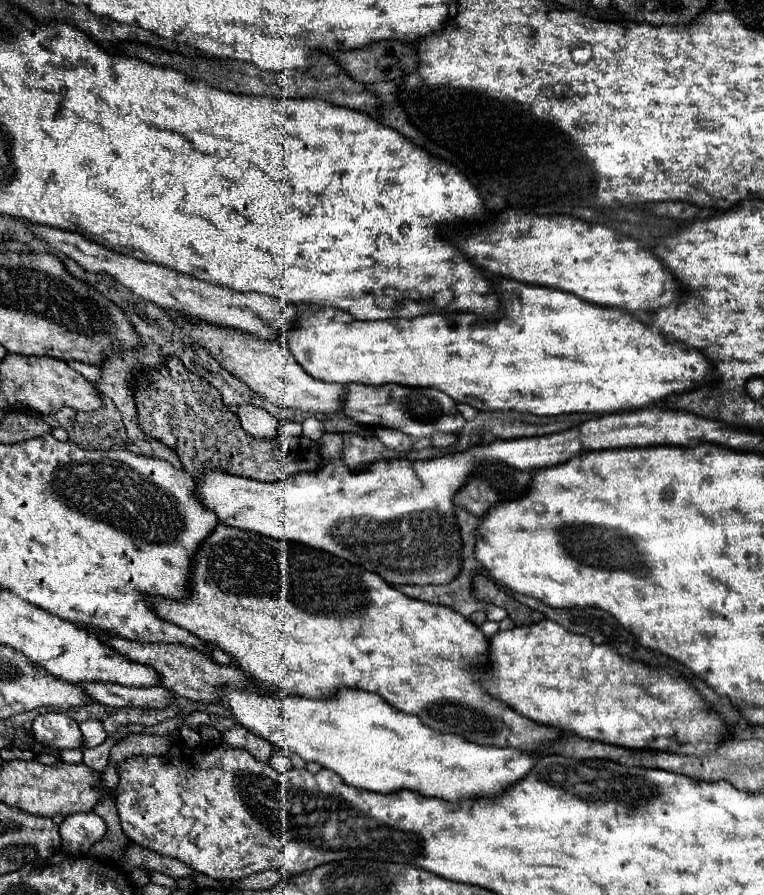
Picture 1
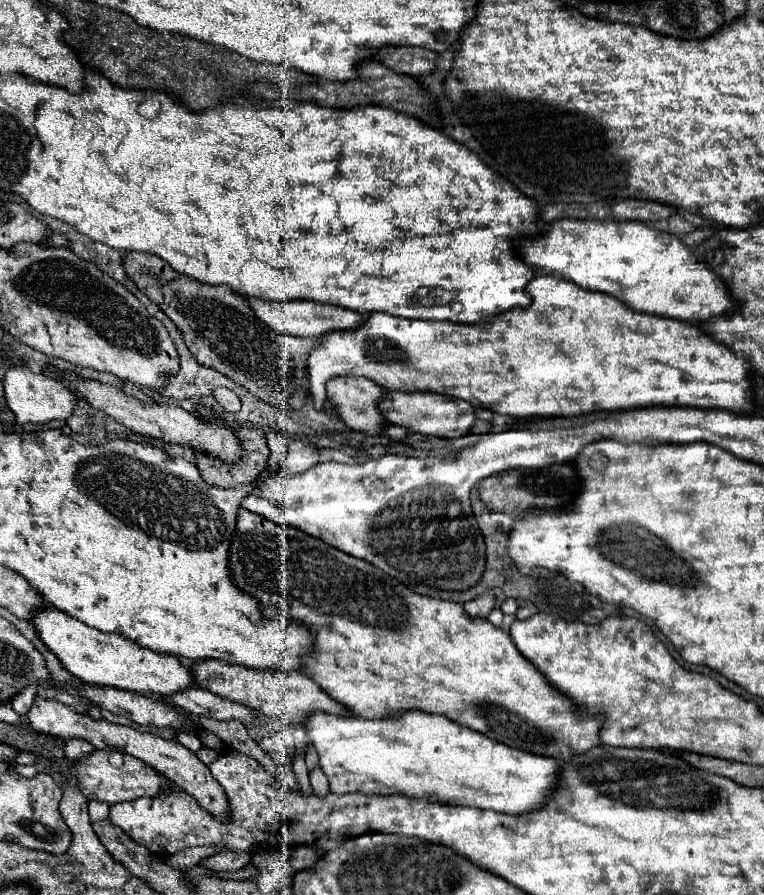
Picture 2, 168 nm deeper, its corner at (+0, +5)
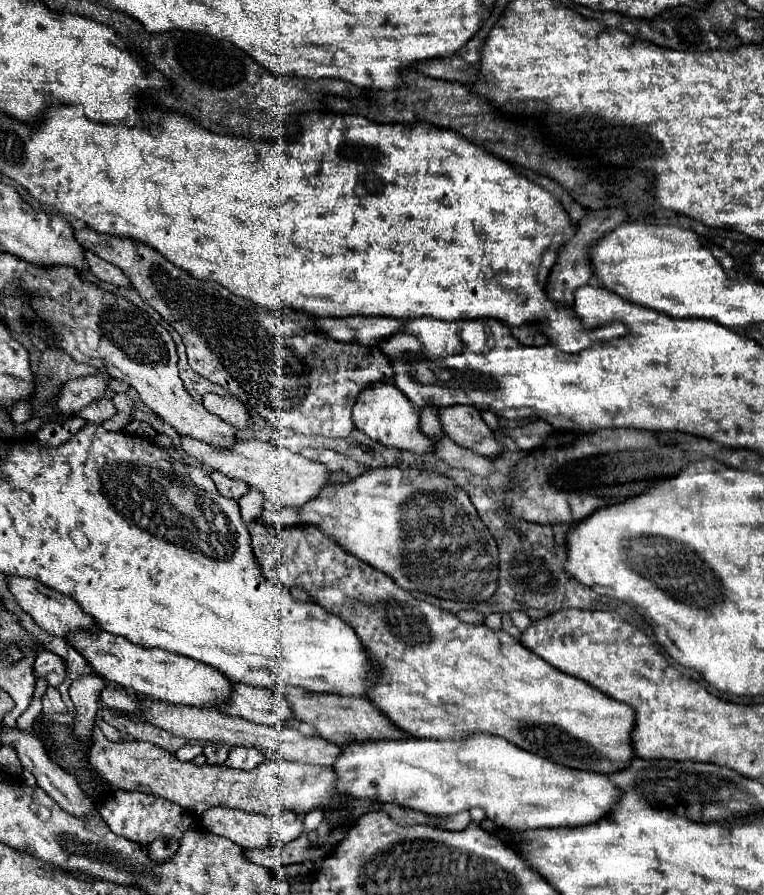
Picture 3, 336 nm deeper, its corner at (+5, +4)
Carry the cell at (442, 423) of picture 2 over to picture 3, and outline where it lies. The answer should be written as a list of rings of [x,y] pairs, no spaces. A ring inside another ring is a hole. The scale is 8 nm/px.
[[[451,406],[451,408],[435,408],[435,412],[441,420],[445,436],[451,438],[455,444],[469,448],[481,456],[493,456],[501,452],[493,430],[487,428],[477,408]]]

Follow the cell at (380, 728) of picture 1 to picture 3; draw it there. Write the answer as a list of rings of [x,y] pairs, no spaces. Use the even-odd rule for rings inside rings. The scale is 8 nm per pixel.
[[[471,734],[461,740],[427,740],[411,736],[399,740],[351,740],[339,748],[341,752],[333,768],[337,774],[337,790],[347,796],[407,806],[435,816],[453,816],[463,810],[483,808],[495,826],[509,830],[591,824],[603,818],[619,798],[619,792],[607,776],[555,764],[491,734]]]

